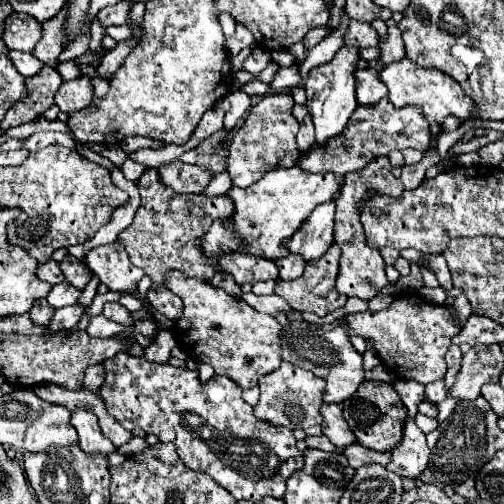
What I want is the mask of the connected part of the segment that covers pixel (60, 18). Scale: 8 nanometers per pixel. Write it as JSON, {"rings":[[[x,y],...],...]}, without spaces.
{"rings":[[[66,7],[56,17],[52,17],[50,21],[42,23],[42,31],[44,33],[42,33],[40,43],[36,45],[36,51],[32,51],[32,53],[40,61],[44,61],[46,65],[56,65],[56,57],[64,49],[62,47],[62,43],[64,43],[64,31],[62,31],[64,19],[66,19]]]}

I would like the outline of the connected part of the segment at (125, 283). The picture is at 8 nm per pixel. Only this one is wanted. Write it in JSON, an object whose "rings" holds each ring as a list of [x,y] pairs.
{"rings":[[[118,241],[88,251],[86,263],[100,283],[120,295],[134,295],[140,279],[144,277],[144,271],[130,263],[124,247]]]}

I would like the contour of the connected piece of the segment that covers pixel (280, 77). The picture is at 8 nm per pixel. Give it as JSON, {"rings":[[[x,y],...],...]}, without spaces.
{"rings":[[[294,63],[294,65],[290,65],[290,67],[282,67],[278,73],[276,73],[276,77],[272,79],[272,89],[290,89],[290,87],[294,87],[294,85],[298,85],[302,81],[302,77],[300,77],[300,63]]]}

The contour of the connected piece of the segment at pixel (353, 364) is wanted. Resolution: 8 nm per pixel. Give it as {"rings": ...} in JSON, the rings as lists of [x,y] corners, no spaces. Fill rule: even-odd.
{"rings":[[[292,315],[290,317],[294,323],[288,329],[282,329],[282,359],[302,367],[302,369],[310,369],[314,375],[326,379],[328,387],[326,387],[326,395],[324,401],[326,403],[342,403],[344,399],[352,397],[360,383],[366,381],[366,371],[364,371],[364,363],[362,363],[362,355],[354,349],[354,345],[350,343],[350,335],[346,327],[338,327],[334,331],[324,333],[322,329],[316,327],[308,327],[300,323],[300,315]]]}

